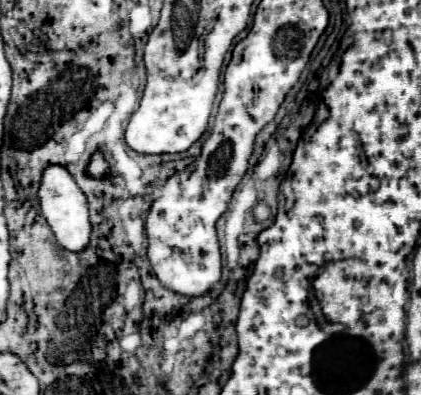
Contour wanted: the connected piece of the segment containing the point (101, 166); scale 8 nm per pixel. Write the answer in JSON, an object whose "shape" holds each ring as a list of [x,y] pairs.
{"shape":[[[95,152],[95,154],[93,154],[93,158],[91,158],[89,166],[87,166],[87,172],[89,172],[91,176],[95,176],[95,178],[103,178],[103,176],[107,176],[107,172],[109,172],[109,164],[105,162],[105,158],[103,158],[101,152]]]}

